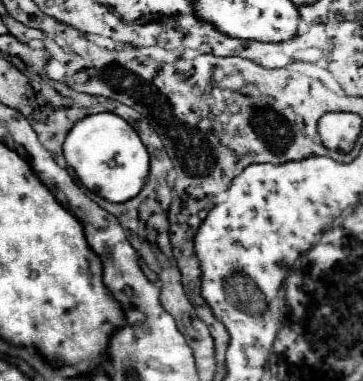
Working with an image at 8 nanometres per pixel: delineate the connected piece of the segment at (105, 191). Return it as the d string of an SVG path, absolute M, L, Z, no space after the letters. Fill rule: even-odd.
M93 114L73 126L63 144L63 156L85 188L109 202L135 198L149 174L149 154L129 122L117 114Z

